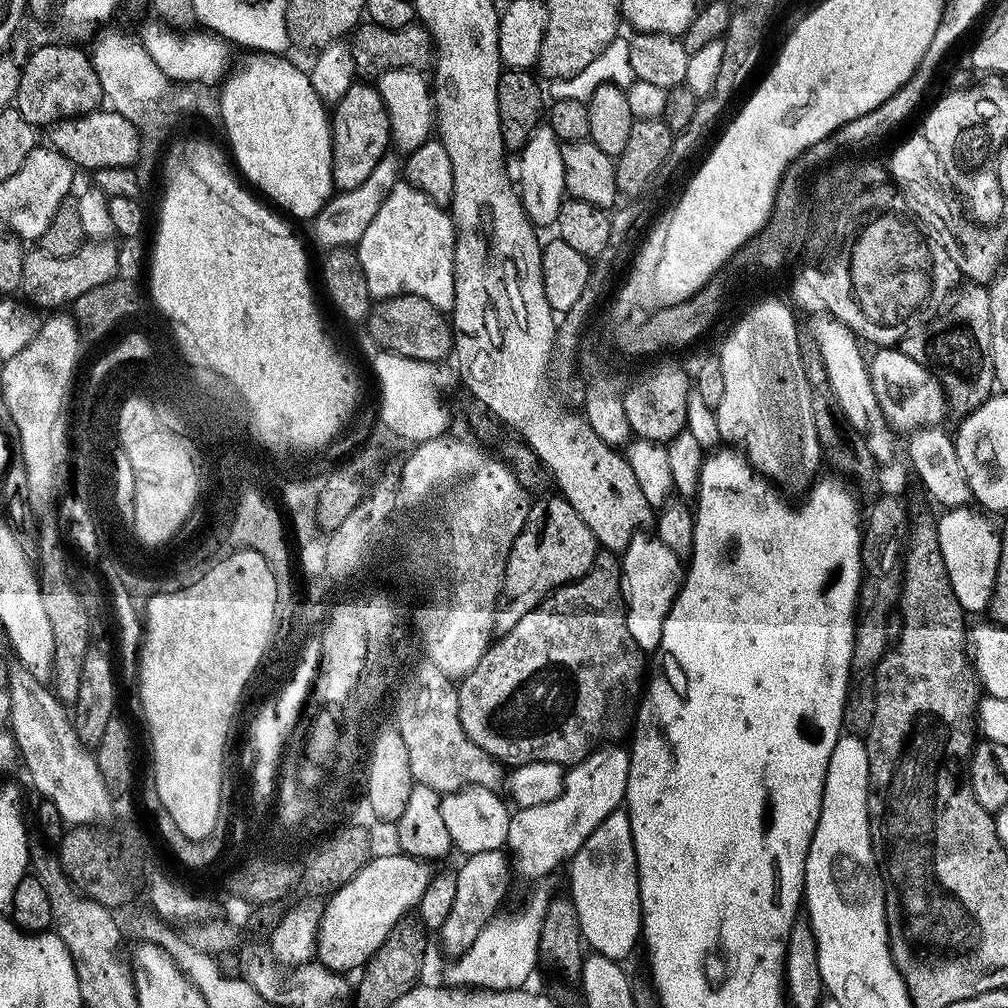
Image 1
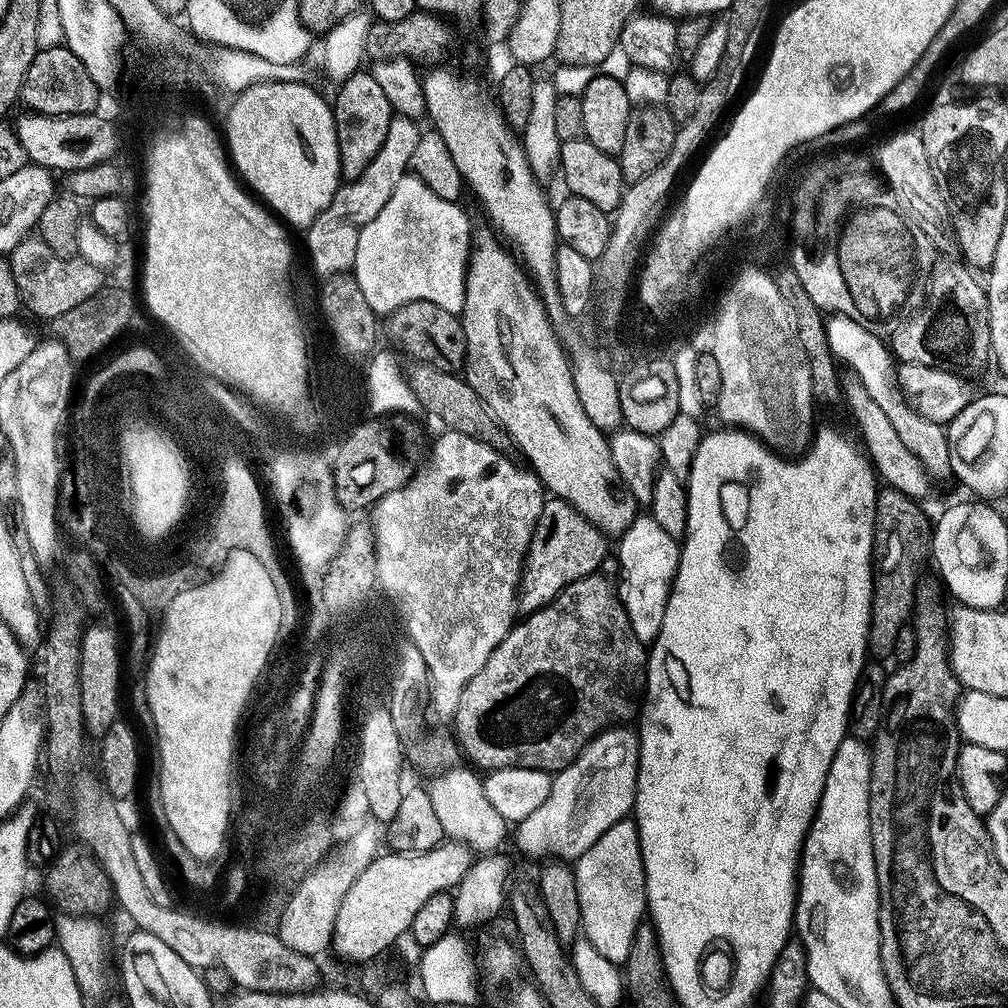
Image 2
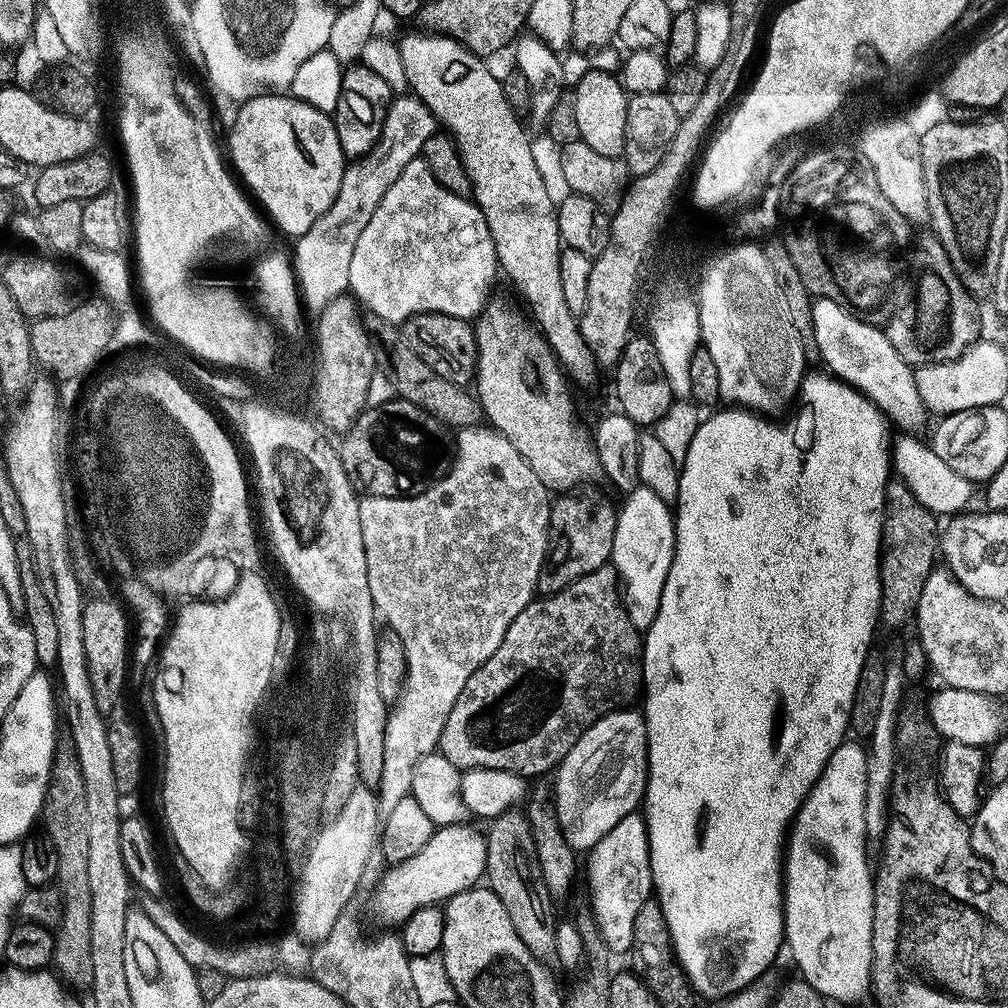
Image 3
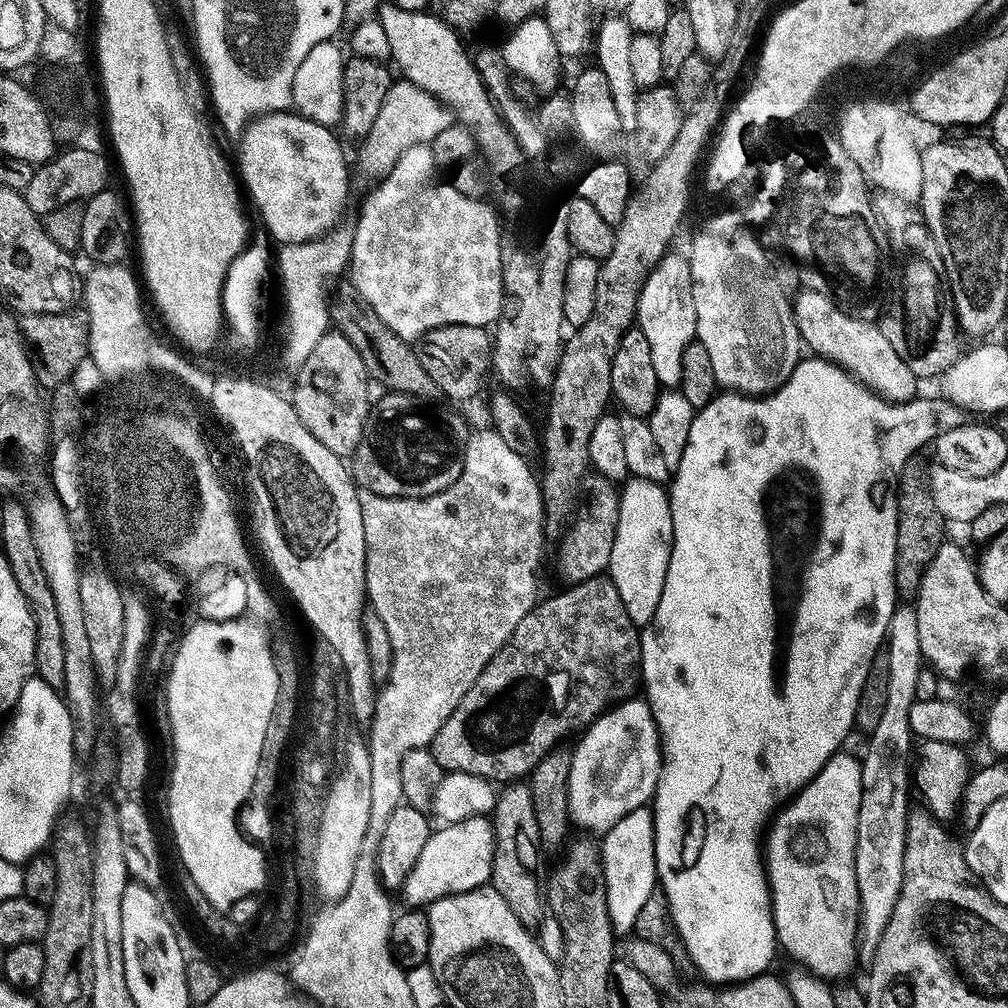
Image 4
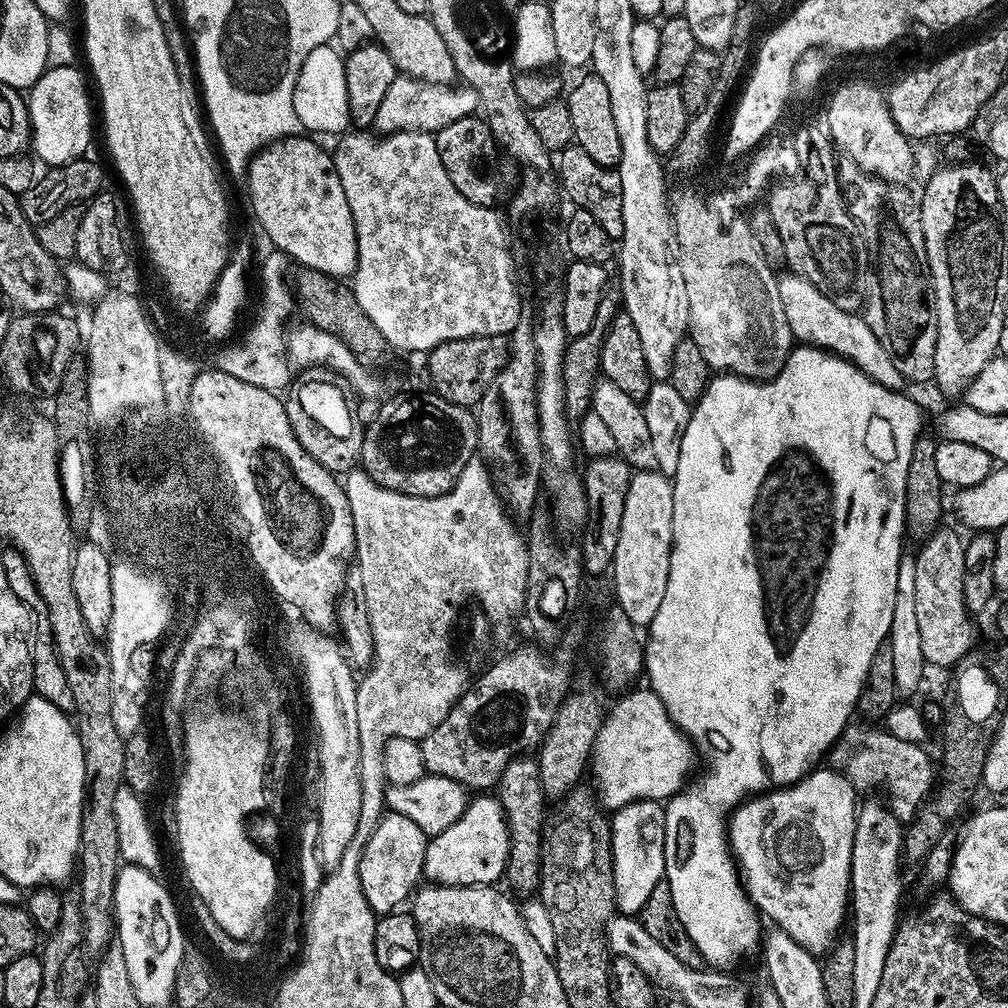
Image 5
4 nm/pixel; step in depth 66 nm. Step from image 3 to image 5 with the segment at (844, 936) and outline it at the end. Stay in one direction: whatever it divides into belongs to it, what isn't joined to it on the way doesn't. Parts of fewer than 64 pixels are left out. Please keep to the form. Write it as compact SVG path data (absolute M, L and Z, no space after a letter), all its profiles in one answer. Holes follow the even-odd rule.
M820 766L787 788L745 799L736 805L726 824L726 839L742 869L742 880L752 903L767 919L772 919L775 927L786 930L798 946L813 954L829 951L841 935L844 915L847 917L850 912L851 850L857 811L858 793L850 781L841 772Z

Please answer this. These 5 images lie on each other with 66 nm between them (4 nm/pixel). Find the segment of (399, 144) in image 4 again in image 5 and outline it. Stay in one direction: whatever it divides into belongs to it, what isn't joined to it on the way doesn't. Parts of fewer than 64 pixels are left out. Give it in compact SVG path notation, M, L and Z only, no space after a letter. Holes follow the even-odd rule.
M397 74L394 82L390 82L390 90L386 90L382 98L382 106L378 106L375 131L387 134L419 130L435 134L442 126L450 126L450 122L458 122L458 118L473 115L480 102L478 94L467 86L456 87L452 84L431 84L413 76Z

